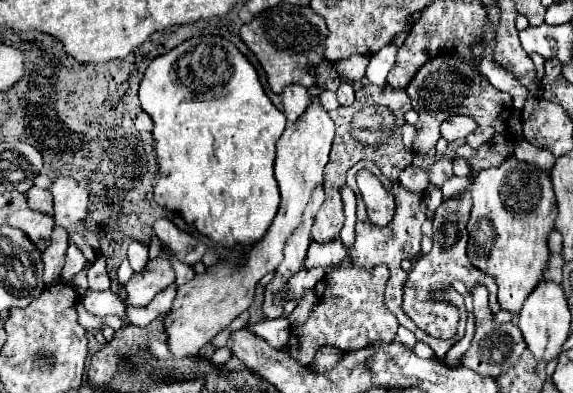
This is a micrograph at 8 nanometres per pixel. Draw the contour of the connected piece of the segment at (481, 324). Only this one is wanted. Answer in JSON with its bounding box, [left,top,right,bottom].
[462,286,526,376]

